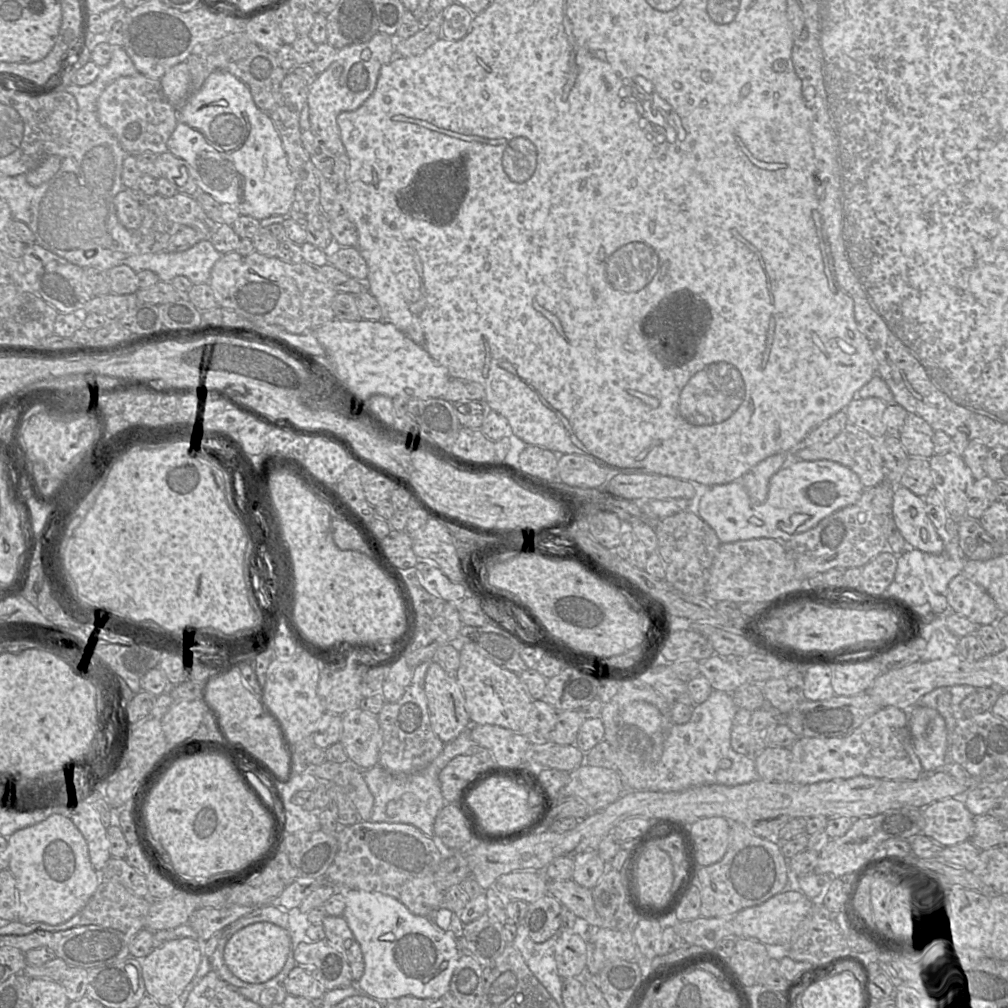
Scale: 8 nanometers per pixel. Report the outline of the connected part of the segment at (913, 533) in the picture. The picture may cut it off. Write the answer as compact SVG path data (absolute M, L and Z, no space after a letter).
M899 483L890 484L893 486L893 518L906 543L925 553L941 554L944 542L928 517L924 499Z

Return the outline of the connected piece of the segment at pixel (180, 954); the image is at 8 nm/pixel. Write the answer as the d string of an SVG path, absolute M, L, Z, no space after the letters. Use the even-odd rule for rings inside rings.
M193 938L168 941L141 960L142 977L146 995L152 997L161 1007L169 1006L194 979L202 959L201 942Z

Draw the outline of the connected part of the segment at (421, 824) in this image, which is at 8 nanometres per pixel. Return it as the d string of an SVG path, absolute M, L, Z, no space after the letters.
M469 729L455 740L444 743L441 754L424 770L410 774L392 774L381 766L364 770L364 779L374 797L370 821L374 823L402 823L419 829L427 837L434 837L434 822L440 810L446 805L442 796L439 772L455 757L463 755L473 744Z

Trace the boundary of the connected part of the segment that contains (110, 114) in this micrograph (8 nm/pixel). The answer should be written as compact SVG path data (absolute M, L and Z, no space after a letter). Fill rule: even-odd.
M137 73L120 77L109 84L97 101L97 117L118 140L127 155L143 152L167 152L167 141L173 133L178 112L163 95L160 81Z

